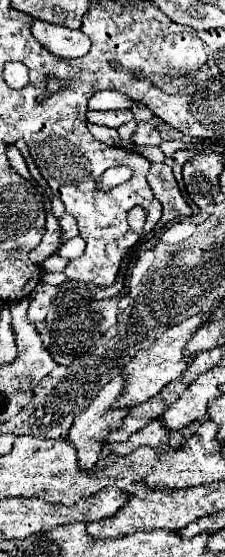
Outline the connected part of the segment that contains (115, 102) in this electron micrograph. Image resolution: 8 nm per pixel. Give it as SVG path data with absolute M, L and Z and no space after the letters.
M106 89L106 91L96 91L88 103L88 109L94 111L112 111L112 109L132 109L134 101L118 91Z

